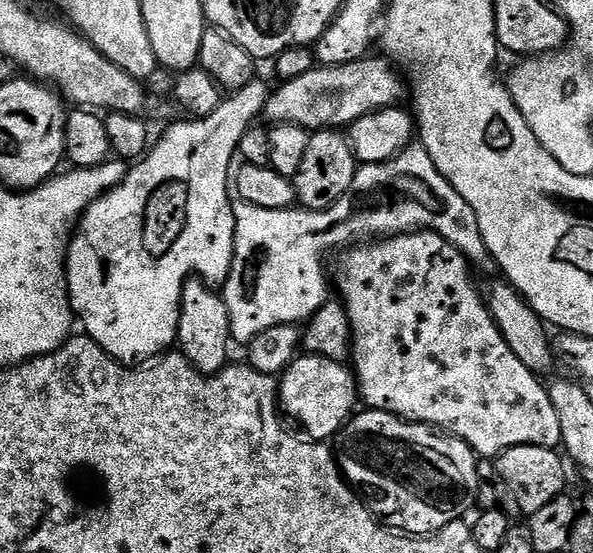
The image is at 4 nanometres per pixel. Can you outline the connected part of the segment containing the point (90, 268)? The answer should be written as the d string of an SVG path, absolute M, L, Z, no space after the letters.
M253 78L246 86L225 95L214 114L201 120L180 118L169 123L160 141L157 144L155 141L135 165L137 168L133 172L131 169L116 187L99 196L80 217L68 241L68 297L79 327L81 324L88 337L112 359L125 366L136 366L167 353L178 340L180 299L185 282L193 274L209 286L223 286L228 281L236 229L232 213L234 200L230 195L232 156L234 160L242 134L246 134L267 109L269 91L269 85Z

